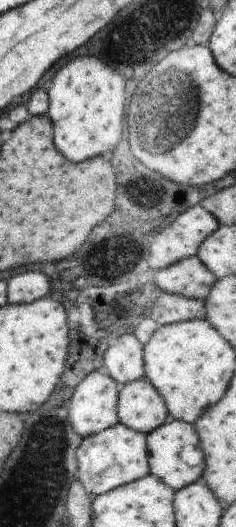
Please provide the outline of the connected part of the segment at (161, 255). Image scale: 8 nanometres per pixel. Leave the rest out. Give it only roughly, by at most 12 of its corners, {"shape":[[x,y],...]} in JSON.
{"shape":[[192,205],[157,232],[149,269],[156,272],[197,255],[219,226]]}

